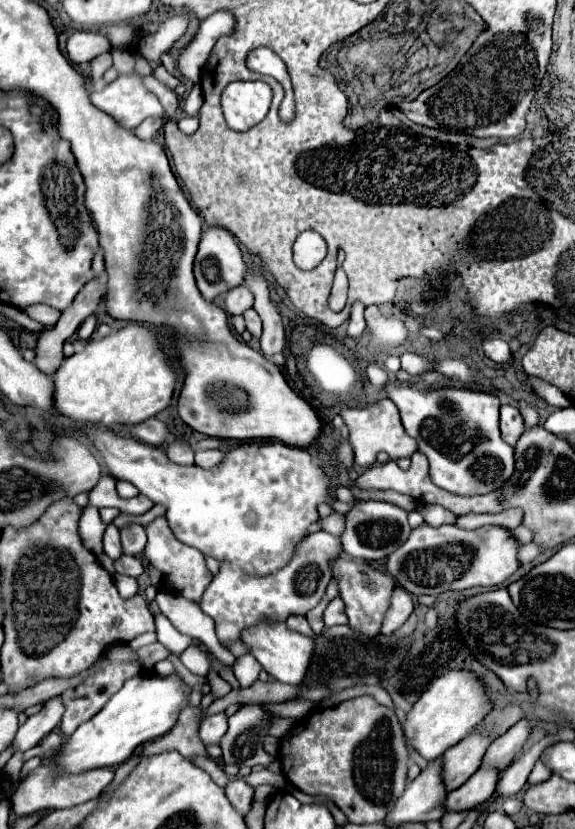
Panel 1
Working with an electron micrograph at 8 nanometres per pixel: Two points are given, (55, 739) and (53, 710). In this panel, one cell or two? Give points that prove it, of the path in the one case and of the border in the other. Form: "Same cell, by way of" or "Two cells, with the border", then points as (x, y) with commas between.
Two cells, with the border (24, 752), (34, 748), (35, 746), (38, 746), (38, 744), (43, 740), (43, 738), (53, 731)

